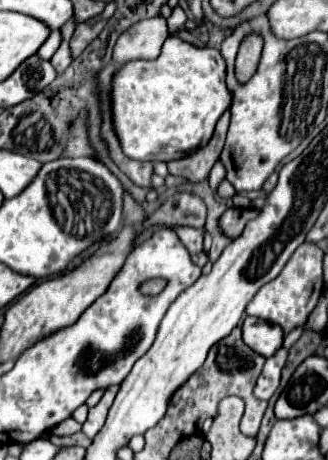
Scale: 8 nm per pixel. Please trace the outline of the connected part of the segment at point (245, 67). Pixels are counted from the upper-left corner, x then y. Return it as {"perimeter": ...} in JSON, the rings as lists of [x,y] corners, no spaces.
{"perimeter":[[[249,33],[241,43],[235,59],[235,77],[239,83],[247,83],[253,77],[259,65],[261,49],[263,49],[263,37],[259,33]]]}

